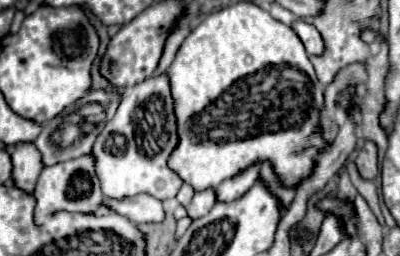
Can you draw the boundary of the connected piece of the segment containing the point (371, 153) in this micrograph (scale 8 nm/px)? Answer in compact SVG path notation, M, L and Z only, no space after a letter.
M367 141L363 149L357 155L357 167L359 173L365 179L375 179L379 173L379 163L377 163L377 145L373 141Z

